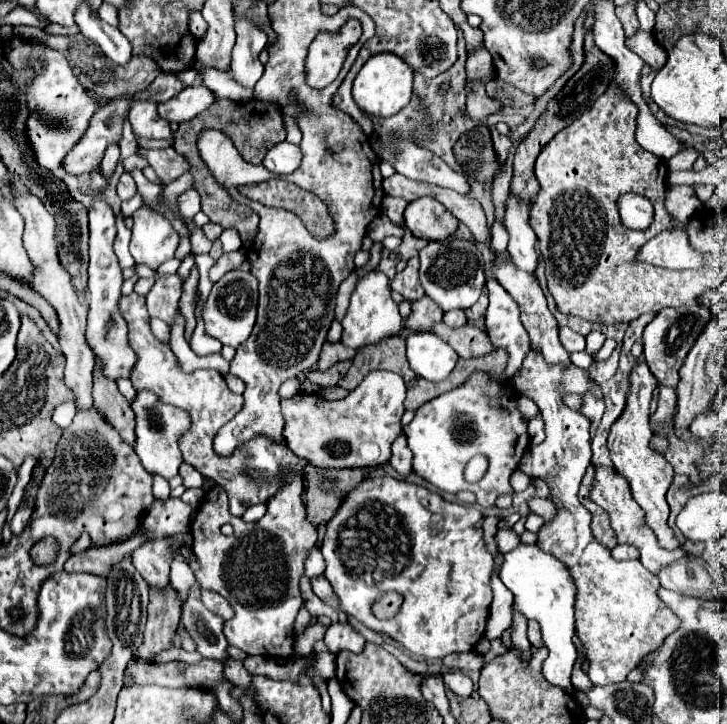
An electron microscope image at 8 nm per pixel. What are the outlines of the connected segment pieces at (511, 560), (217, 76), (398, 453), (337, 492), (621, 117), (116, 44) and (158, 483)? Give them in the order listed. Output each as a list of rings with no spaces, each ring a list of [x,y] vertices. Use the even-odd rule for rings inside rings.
[[[519,545],[515,551],[505,555],[505,563],[501,569],[501,581],[505,587],[515,595],[515,611],[519,611],[527,619],[535,619],[541,625],[545,647],[549,649],[549,657],[543,663],[543,675],[549,683],[573,693],[571,685],[571,669],[577,657],[575,645],[573,645],[573,601],[575,601],[575,589],[573,579],[569,577],[569,571],[565,571],[565,565],[557,561],[555,557],[549,557],[549,553],[543,553],[539,545]]]
[[[215,69],[205,71],[205,73],[201,73],[201,75],[203,75],[201,83],[203,83],[205,87],[209,87],[209,89],[215,93],[217,99],[227,97],[227,99],[233,99],[233,101],[237,101],[237,99],[247,101],[247,99],[253,97],[253,89],[245,89],[245,87],[239,85],[231,75],[217,73]]]
[[[401,433],[395,441],[393,441],[393,447],[391,447],[391,459],[389,459],[389,465],[395,467],[401,475],[409,475],[413,469],[411,469],[411,461],[413,461],[413,453],[407,445],[407,437],[405,433]]]
[[[305,465],[305,511],[313,527],[325,525],[339,509],[343,499],[353,491],[375,467],[359,469],[327,469]]]
[[[605,93],[577,121],[561,129],[543,147],[535,161],[535,177],[541,189],[533,201],[531,227],[539,239],[549,293],[555,299],[557,311],[601,325],[631,323],[643,313],[657,313],[665,307],[681,307],[695,301],[695,297],[705,291],[705,279],[699,279],[701,271],[667,271],[635,259],[639,249],[649,239],[675,227],[673,217],[665,209],[667,165],[661,157],[641,149],[635,143],[635,117],[637,107],[629,103],[629,99],[619,99],[613,93]],[[621,193],[639,193],[653,203],[655,217],[645,231],[623,227],[621,217],[617,215],[617,197]]]
[[[79,5],[75,11],[75,23],[79,31],[89,37],[93,43],[101,47],[101,51],[115,61],[117,65],[123,65],[131,59],[131,45],[123,37],[123,33],[117,27],[111,27],[105,23],[97,11],[89,9],[87,5]]]
[[[153,477],[153,497],[157,501],[169,499],[169,483],[163,477]]]

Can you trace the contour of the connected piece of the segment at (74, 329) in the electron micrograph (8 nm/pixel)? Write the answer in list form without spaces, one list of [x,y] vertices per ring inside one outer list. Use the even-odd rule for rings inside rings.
[[[13,187],[13,193],[17,193],[17,201],[13,201],[13,205],[23,215],[23,221],[25,221],[23,245],[25,245],[25,251],[27,251],[33,267],[35,267],[33,285],[57,309],[57,315],[59,315],[59,321],[61,321],[61,339],[59,339],[59,343],[61,343],[61,351],[67,359],[65,383],[75,393],[75,405],[85,409],[85,407],[93,405],[93,399],[91,399],[93,353],[85,343],[89,307],[85,303],[81,303],[81,299],[77,297],[73,285],[71,285],[71,275],[65,273],[65,269],[59,263],[59,257],[57,257],[57,229],[55,229],[53,215],[49,215],[49,211],[45,211],[41,201],[37,201],[37,197],[31,197],[25,189]]]

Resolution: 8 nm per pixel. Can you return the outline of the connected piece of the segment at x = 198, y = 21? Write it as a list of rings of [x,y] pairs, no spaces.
[[[193,13],[193,15],[189,17],[189,29],[191,29],[191,33],[193,33],[197,39],[205,37],[207,21],[203,19],[203,15],[201,15],[201,13]]]

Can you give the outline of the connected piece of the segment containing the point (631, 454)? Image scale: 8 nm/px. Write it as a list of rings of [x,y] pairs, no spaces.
[[[641,361],[631,371],[631,393],[627,399],[627,407],[609,431],[609,451],[611,451],[611,461],[615,469],[621,475],[625,475],[627,481],[631,483],[633,497],[643,507],[647,525],[657,533],[659,545],[673,551],[681,547],[675,533],[667,525],[669,505],[665,501],[665,493],[673,481],[673,467],[665,461],[665,457],[657,457],[657,453],[649,453],[649,437],[653,435],[653,431],[649,429],[649,403],[651,403],[655,387],[657,387],[657,379],[649,371],[649,367]]]

